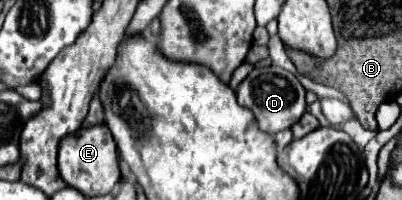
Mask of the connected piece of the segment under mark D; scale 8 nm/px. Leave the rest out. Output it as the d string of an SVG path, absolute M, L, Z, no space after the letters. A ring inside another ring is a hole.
M277 65L253 69L245 77L245 81L239 85L237 101L243 107L253 111L259 129L269 133L269 135L275 135L275 133L279 133L283 129L289 129L293 123L297 123L301 119L301 115L307 109L303 85L297 81L297 77L293 73L289 73L289 71L285 71L285 69L277 67Z

